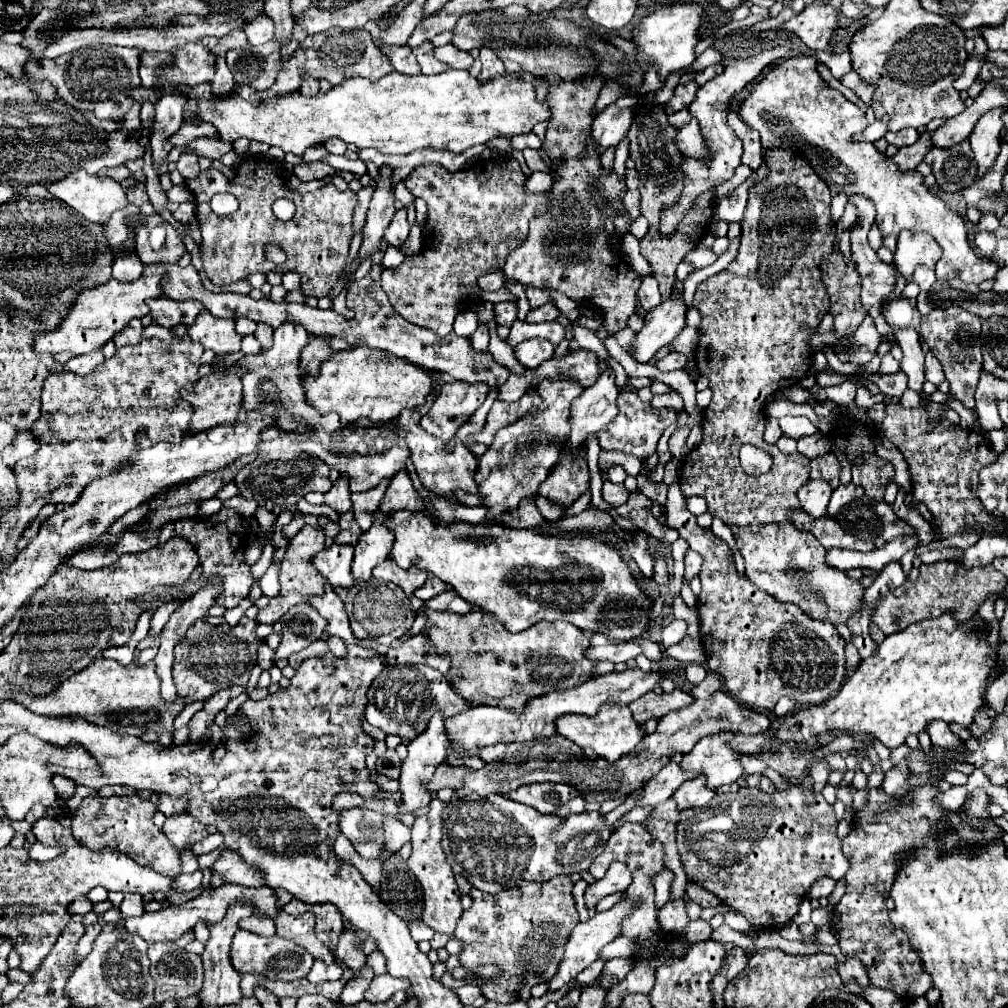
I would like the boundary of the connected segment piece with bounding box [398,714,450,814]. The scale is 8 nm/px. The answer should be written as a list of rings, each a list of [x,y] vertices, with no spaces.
[[[434,714],[426,732],[422,732],[422,736],[414,738],[408,744],[408,756],[401,766],[400,774],[400,794],[402,794],[402,802],[398,806],[400,814],[408,814],[408,812],[414,812],[416,808],[424,808],[432,800],[432,792],[426,790],[426,782],[434,776],[438,764],[442,764],[450,752],[450,748],[446,748],[446,732],[444,732],[442,724],[444,724],[444,716]]]

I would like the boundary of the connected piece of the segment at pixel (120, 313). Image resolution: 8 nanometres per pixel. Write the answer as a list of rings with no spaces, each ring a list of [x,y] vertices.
[[[148,264],[148,266],[144,266],[144,272],[136,282],[126,284],[126,282],[120,282],[120,280],[112,278],[106,284],[82,290],[78,294],[78,298],[74,300],[74,304],[70,306],[64,320],[56,326],[56,330],[34,334],[34,348],[32,350],[34,352],[48,352],[48,354],[72,352],[72,354],[78,356],[78,354],[88,354],[92,350],[102,348],[132,318],[142,318],[150,312],[148,304],[146,304],[148,298],[164,296],[164,292],[160,290],[162,274],[164,274],[162,266]]]

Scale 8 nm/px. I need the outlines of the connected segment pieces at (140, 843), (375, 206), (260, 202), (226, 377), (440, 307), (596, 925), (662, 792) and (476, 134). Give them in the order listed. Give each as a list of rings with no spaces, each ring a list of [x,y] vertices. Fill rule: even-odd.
[[[112,796],[112,798],[86,798],[80,808],[72,816],[72,832],[74,838],[90,850],[118,848],[118,852],[136,858],[142,866],[150,866],[156,872],[162,872],[170,878],[176,878],[180,868],[178,850],[170,844],[170,840],[154,826],[152,816],[156,812],[156,804],[150,800],[142,800],[138,796]]]
[[[382,168],[380,176],[382,176],[382,180],[378,182],[378,186],[374,190],[374,198],[372,198],[370,208],[368,208],[366,226],[362,230],[364,240],[362,240],[362,246],[360,246],[358,256],[356,256],[358,262],[364,262],[366,258],[370,258],[378,250],[380,240],[384,238],[384,230],[386,230],[386,226],[390,224],[390,220],[392,220],[392,216],[396,212],[394,196],[390,192],[392,190],[390,170]]]
[[[244,158],[234,170],[240,180],[236,184],[228,184],[226,176],[220,170],[208,168],[202,170],[196,178],[186,180],[186,188],[194,194],[196,218],[202,230],[202,264],[212,280],[212,284],[232,284],[240,278],[248,278],[254,272],[268,274],[270,270],[278,270],[274,262],[266,258],[266,244],[278,244],[286,248],[286,268],[282,272],[296,270],[302,276],[302,290],[306,296],[322,298],[336,284],[348,256],[352,232],[352,212],[356,206],[356,194],[352,190],[338,192],[334,184],[326,182],[322,188],[306,194],[290,192],[286,186],[286,176],[282,170],[282,162],[270,158]],[[218,192],[230,192],[238,198],[240,208],[230,216],[218,216],[210,210],[210,200]],[[276,198],[290,198],[296,204],[296,214],[286,224],[276,220],[272,214],[272,202]]]
[[[224,370],[222,374],[210,374],[206,378],[200,378],[194,386],[194,392],[186,392],[182,390],[182,400],[190,402],[194,412],[192,412],[192,420],[188,424],[188,430],[184,430],[184,434],[196,434],[202,432],[214,424],[224,424],[224,422],[232,422],[238,416],[240,404],[242,404],[242,382],[240,382],[240,374],[244,370]]]
[[[512,156],[482,160],[460,172],[448,172],[436,162],[424,162],[418,164],[408,174],[408,178],[404,178],[404,186],[416,198],[422,198],[428,204],[426,222],[430,222],[430,234],[424,240],[420,254],[410,256],[400,266],[386,268],[382,272],[380,284],[400,316],[404,316],[408,322],[416,326],[436,332],[438,336],[446,336],[452,332],[452,324],[456,314],[460,312],[460,304],[470,302],[472,296],[478,296],[482,292],[482,288],[478,286],[478,277],[502,270],[511,251],[526,240],[530,220],[534,220],[538,214],[546,210],[548,192],[528,192],[526,180],[528,178],[522,174],[518,162]],[[474,252],[483,254],[483,261],[474,261]]]
[[[630,900],[618,902],[618,904],[612,906],[608,912],[596,914],[596,916],[590,918],[588,922],[578,924],[578,926],[572,930],[572,934],[568,936],[566,944],[564,944],[564,956],[562,956],[562,962],[560,962],[560,966],[558,966],[556,976],[548,982],[548,990],[558,990],[560,986],[572,982],[584,968],[588,968],[588,966],[598,958],[600,948],[606,946],[608,942],[612,942],[612,940],[620,934],[620,922],[622,922],[622,918],[630,912],[630,908],[634,908],[634,902],[630,902]]]
[[[670,760],[660,772],[656,772],[648,782],[644,782],[644,790],[636,800],[636,806],[656,806],[672,798],[672,794],[686,782],[696,778],[698,772],[682,772],[682,768]]]
[[[446,70],[436,76],[424,76],[424,74],[402,76],[398,72],[390,72],[376,82],[370,82],[366,78],[350,78],[338,86],[332,86],[332,90],[328,92],[318,92],[312,98],[294,92],[270,102],[262,102],[260,106],[252,106],[240,96],[214,98],[210,94],[208,84],[186,88],[186,94],[188,98],[198,100],[200,104],[198,114],[202,116],[202,120],[212,122],[216,126],[220,138],[236,140],[246,136],[248,140],[266,142],[268,146],[280,146],[284,152],[292,152],[296,156],[302,156],[308,146],[316,142],[324,142],[330,136],[338,136],[346,144],[354,144],[358,148],[376,148],[382,154],[412,154],[424,148],[462,154],[464,150],[476,144],[486,144],[488,140],[500,136],[530,134],[538,122],[548,122],[550,106],[546,102],[540,102],[536,96],[536,86],[542,82],[544,82],[542,78],[536,78],[534,74],[528,72],[502,74],[486,82],[478,82],[466,70]]]

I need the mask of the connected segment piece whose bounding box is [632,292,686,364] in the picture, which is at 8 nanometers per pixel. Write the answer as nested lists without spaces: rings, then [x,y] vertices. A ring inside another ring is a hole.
[[[678,292],[676,298],[672,294],[666,302],[660,302],[656,308],[652,308],[644,318],[644,328],[638,332],[632,344],[634,360],[646,364],[662,346],[670,344],[686,326],[684,314],[686,302],[682,298],[682,292]]]

